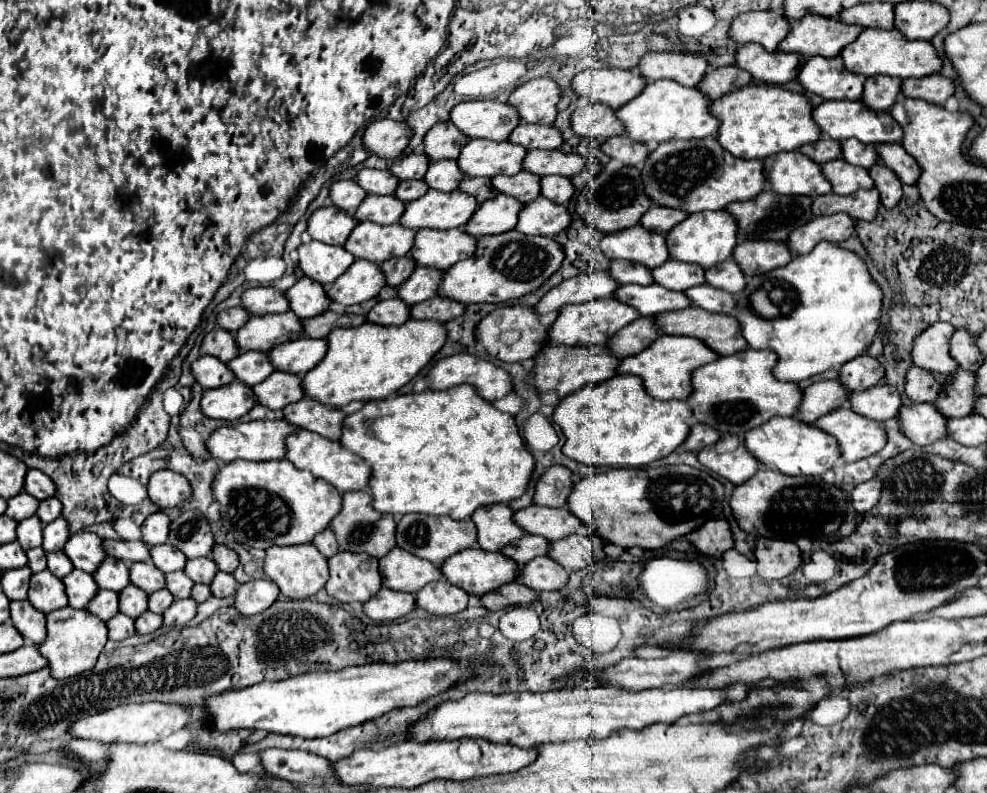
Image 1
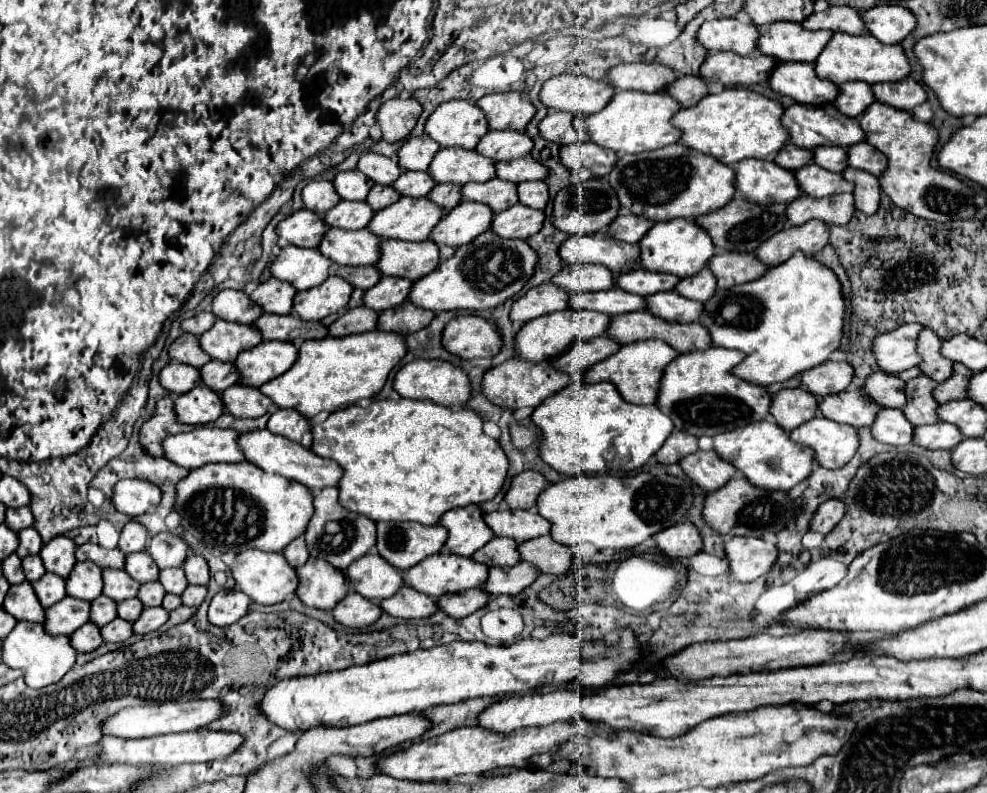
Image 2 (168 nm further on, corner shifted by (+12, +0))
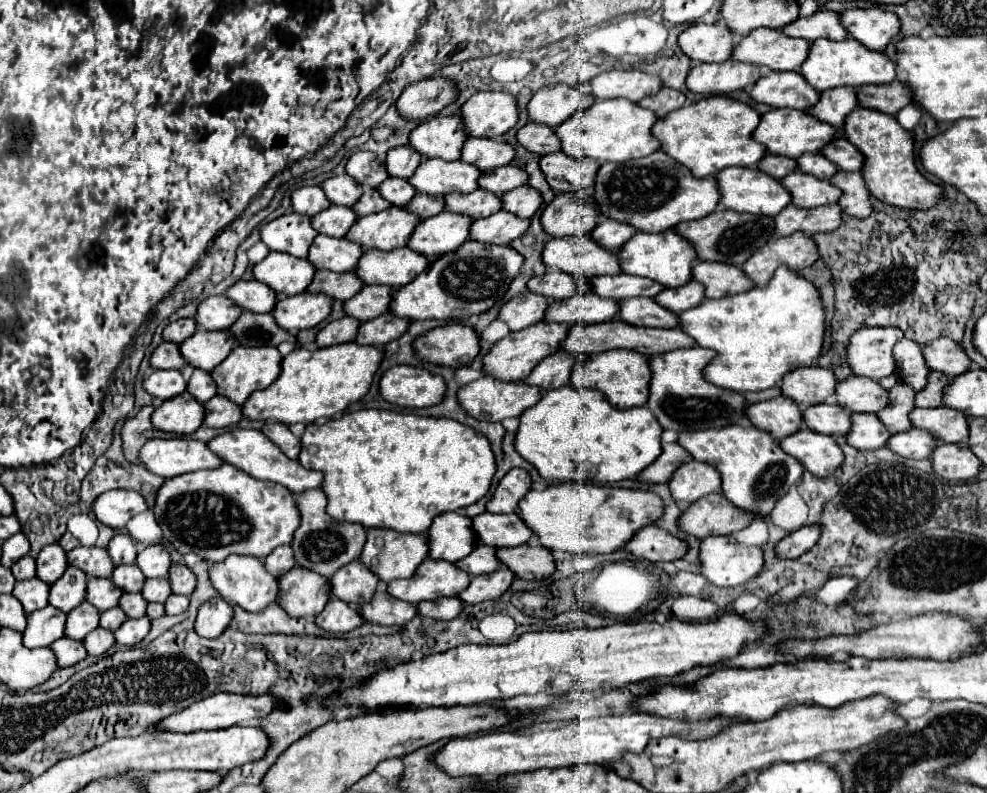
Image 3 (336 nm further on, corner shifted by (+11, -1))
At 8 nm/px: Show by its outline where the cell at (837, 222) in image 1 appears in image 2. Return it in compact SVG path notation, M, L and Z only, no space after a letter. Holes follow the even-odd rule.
M808 221L806 225L798 227L786 227L778 231L774 237L766 239L758 251L756 257L766 263L768 267L780 265L782 261L790 259L794 251L804 251L808 255L816 255L822 247L828 245L828 225L824 221Z

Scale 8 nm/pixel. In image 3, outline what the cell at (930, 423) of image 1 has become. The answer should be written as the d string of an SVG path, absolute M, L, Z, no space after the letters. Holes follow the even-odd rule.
M851 414L851 432L847 444L857 450L877 450L887 444L891 434L875 414Z

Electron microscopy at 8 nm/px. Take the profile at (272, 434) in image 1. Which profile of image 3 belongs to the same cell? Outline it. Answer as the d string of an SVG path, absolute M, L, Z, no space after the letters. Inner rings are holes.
M191 438L149 440L139 452L139 460L145 466L145 470L165 480L195 470L217 468L223 464L221 458L211 454L207 444Z

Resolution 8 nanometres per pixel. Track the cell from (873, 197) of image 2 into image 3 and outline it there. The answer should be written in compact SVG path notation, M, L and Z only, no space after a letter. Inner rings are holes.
M837 172L831 178L831 184L843 190L839 198L839 208L855 218L867 218L871 214L871 194L867 192L861 172Z

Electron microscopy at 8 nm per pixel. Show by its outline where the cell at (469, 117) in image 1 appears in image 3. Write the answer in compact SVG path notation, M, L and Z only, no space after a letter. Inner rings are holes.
M433 116L421 122L409 134L409 144L423 158L459 160L461 146L467 140L461 118L455 116Z

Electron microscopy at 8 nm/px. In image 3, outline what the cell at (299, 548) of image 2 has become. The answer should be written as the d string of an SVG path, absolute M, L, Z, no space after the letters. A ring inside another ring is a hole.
M279 546L273 550L273 554L269 554L263 564L267 566L267 572L273 574L277 578L277 574L285 574L287 570L291 570L295 566L295 560L293 560L293 550L291 546Z

